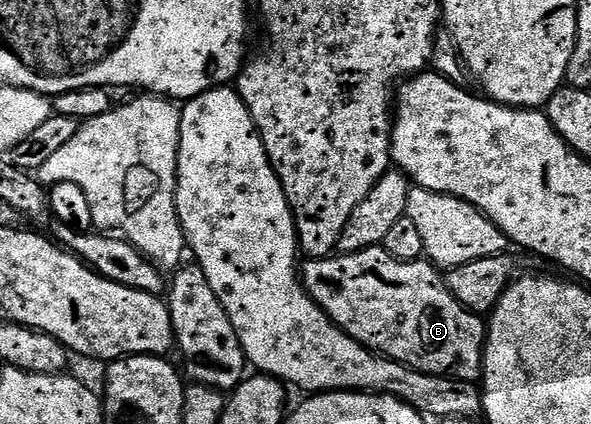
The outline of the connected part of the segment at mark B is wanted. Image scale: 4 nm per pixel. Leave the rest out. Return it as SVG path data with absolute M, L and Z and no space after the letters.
M375 245L361 253L340 253L339 255L330 257L305 260L302 265L302 284L305 291L314 299L314 303L318 303L318 307L324 309L325 315L329 317L343 333L350 334L355 341L362 343L367 349L372 350L372 352L389 357L391 361L408 365L411 369L417 369L420 373L429 373L435 377L452 377L455 381L471 381L473 383L481 380L484 372L485 318L472 313L466 307L462 307L462 303L458 303L458 299L454 299L454 295L450 295L441 270L433 265L431 261L427 259L399 261L391 257L383 247Z

